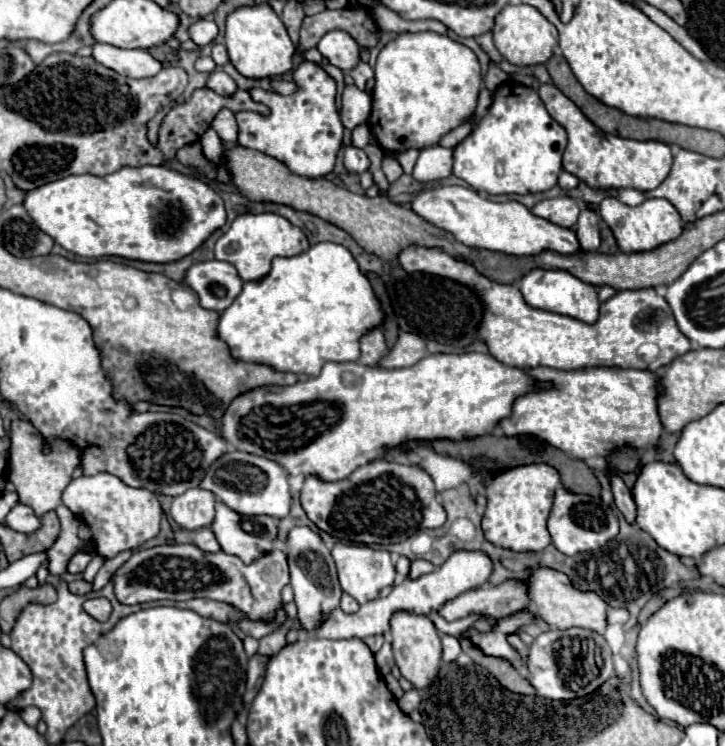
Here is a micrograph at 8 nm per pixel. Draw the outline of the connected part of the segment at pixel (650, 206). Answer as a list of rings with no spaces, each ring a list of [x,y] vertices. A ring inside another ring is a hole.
[[[607,196],[605,198],[605,216],[601,216],[601,218],[605,218],[609,228],[613,230],[621,252],[653,250],[665,242],[675,240],[683,232],[683,220],[681,220],[679,212],[665,198],[647,198],[639,206],[627,206],[619,198]]]

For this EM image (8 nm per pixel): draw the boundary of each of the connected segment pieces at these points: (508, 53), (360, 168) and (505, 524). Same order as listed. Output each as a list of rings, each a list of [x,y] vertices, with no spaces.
[[[507,4],[497,14],[497,20],[493,26],[493,40],[497,50],[507,62],[515,66],[535,66],[535,64],[545,64],[553,56],[553,48],[557,46],[557,30],[533,6]]]
[[[347,146],[345,150],[345,168],[349,172],[355,172],[355,174],[363,174],[365,170],[369,170],[369,158],[367,154],[361,150],[361,148],[355,148],[355,146]]]
[[[529,464],[489,474],[483,480],[487,492],[487,510],[483,514],[485,538],[497,546],[525,552],[543,550],[551,544],[547,532],[547,516],[553,504],[553,492],[559,484],[559,472],[549,464]]]

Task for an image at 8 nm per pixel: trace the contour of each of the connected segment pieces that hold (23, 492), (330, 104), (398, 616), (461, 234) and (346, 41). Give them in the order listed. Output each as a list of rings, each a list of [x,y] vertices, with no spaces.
[[[15,420],[11,424],[11,456],[7,466],[7,480],[11,480],[17,488],[19,502],[31,506],[37,516],[43,516],[49,510],[55,510],[61,504],[61,494],[71,482],[73,470],[79,466],[79,452],[71,444],[55,442],[55,450],[51,454],[43,454],[43,438],[37,428],[29,420]]]
[[[313,62],[295,68],[295,84],[299,92],[281,96],[253,88],[249,94],[269,108],[269,116],[257,112],[239,112],[239,144],[269,154],[289,166],[291,172],[307,178],[319,178],[333,170],[337,150],[343,144],[343,124],[335,104],[335,82]]]
[[[395,612],[391,620],[391,634],[393,634],[393,654],[401,674],[413,684],[413,688],[429,690],[437,678],[439,664],[441,664],[441,638],[427,616],[417,616],[411,612]]]
[[[437,186],[425,190],[413,198],[413,212],[417,212],[427,222],[451,232],[459,242],[471,248],[485,248],[513,256],[537,256],[545,250],[563,256],[585,252],[575,230],[561,228],[549,220],[541,220],[515,200],[491,202],[481,198],[473,188],[465,186]]]
[[[327,32],[317,44],[317,50],[343,72],[349,72],[359,64],[359,44],[347,32]]]

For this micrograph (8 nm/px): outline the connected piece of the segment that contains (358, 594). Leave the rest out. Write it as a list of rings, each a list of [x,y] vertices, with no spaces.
[[[335,544],[331,554],[337,564],[337,574],[339,574],[339,582],[341,582],[343,592],[351,594],[359,604],[375,600],[385,586],[393,586],[397,572],[395,572],[395,564],[391,560],[391,554],[387,550],[373,550],[369,546]]]

